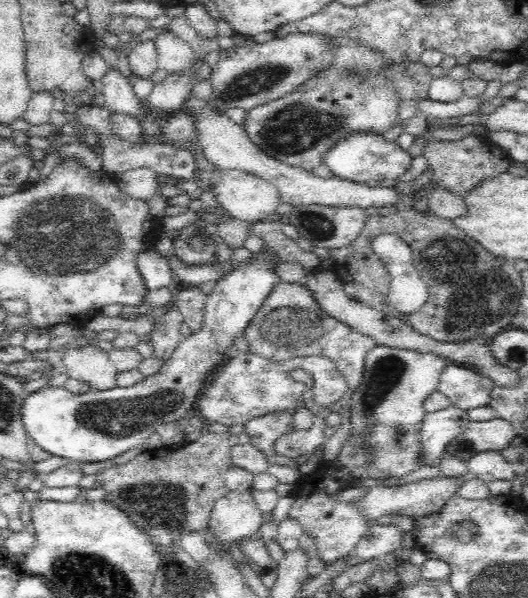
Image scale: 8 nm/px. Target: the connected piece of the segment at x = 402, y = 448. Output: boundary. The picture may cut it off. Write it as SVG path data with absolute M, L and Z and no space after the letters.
M383 345L367 353L361 384L347 404L351 412L348 438L355 445L375 449L371 461L377 472L385 472L389 478L401 478L422 468L418 462L419 431L428 413L423 401L437 391L441 373L448 363L433 353Z

